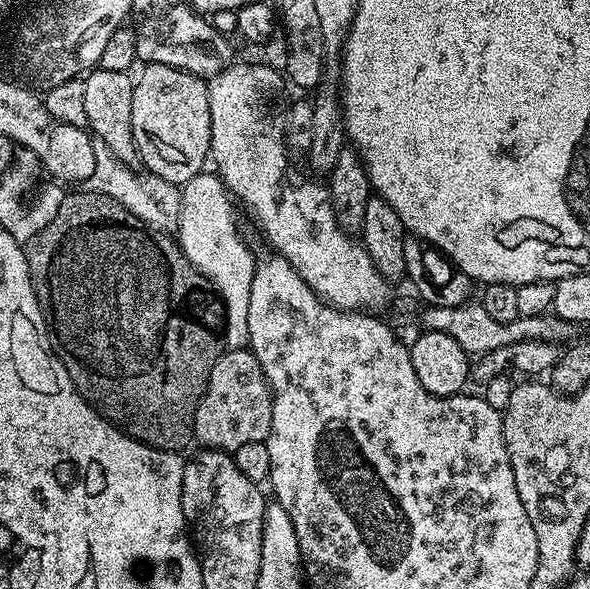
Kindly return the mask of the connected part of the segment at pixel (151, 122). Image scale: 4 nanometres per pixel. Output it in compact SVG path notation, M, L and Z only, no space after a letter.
M154 62L148 63L147 68L135 80L135 89L133 90L133 118L131 125L133 126L133 138L135 139L135 150L138 159L143 160L142 167L146 169L152 176L160 176L165 178L166 182L171 182L178 186L183 186L187 181L194 178L194 176L202 173L205 166L203 163L208 163L211 155L211 115L209 114L209 94L207 93L208 81L201 76L194 76L185 70L177 70L173 66L165 66L164 64L156 64Z

